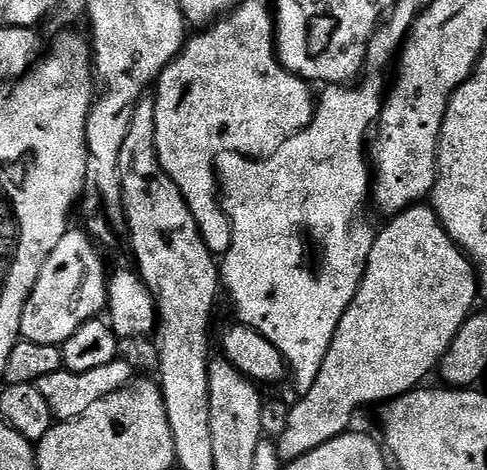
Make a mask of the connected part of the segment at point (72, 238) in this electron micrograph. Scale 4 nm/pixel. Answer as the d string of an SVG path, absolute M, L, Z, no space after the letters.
M75 228L68 229L65 236L61 236L61 241L57 244L57 248L53 248L53 252L49 252L49 256L45 260L45 264L41 268L41 276L37 276L37 284L33 284L33 292L29 296L29 300L25 304L25 312L21 312L21 328L19 336L22 341L32 342L33 344L49 344L50 346L62 347L65 340L69 340L69 336L73 336L73 332L77 332L77 328L81 328L81 324L85 324L90 318L98 318L107 309L107 284L109 281L109 269L103 263L103 258L99 255L100 247L93 241L90 233L83 234Z

